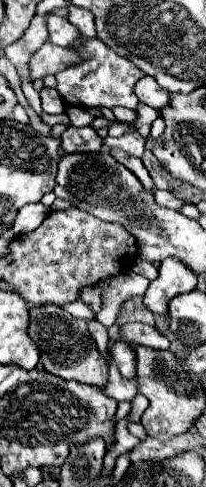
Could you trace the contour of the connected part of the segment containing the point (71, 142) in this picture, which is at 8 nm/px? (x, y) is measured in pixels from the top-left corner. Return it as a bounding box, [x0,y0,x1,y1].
[62,126,102,152]

